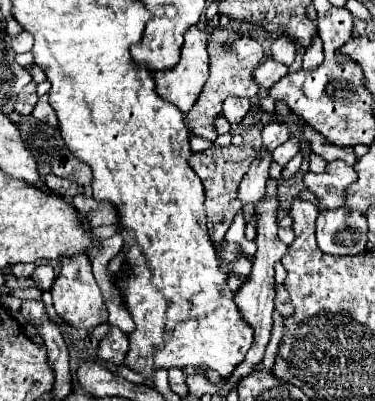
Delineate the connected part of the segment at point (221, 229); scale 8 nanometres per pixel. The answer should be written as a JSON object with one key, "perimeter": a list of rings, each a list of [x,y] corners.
{"perimeter":[[[226,145],[226,147],[210,147],[200,153],[192,153],[188,159],[190,167],[198,173],[202,179],[204,191],[206,191],[206,215],[208,215],[208,235],[214,245],[220,245],[224,241],[224,235],[234,221],[234,215],[240,211],[240,201],[236,199],[236,189],[240,179],[246,175],[246,169],[254,161],[256,153],[250,145]]]}

